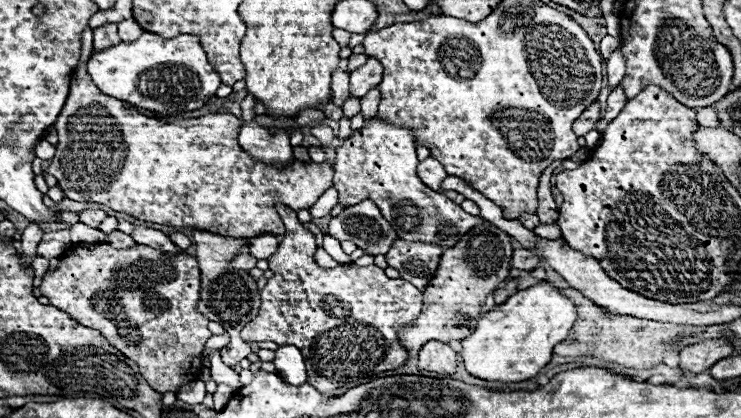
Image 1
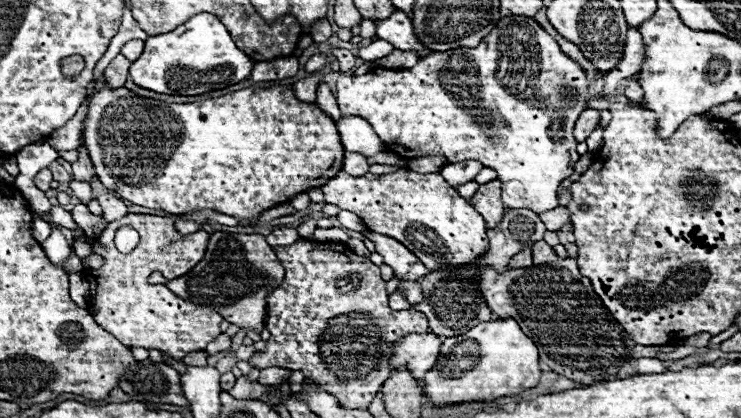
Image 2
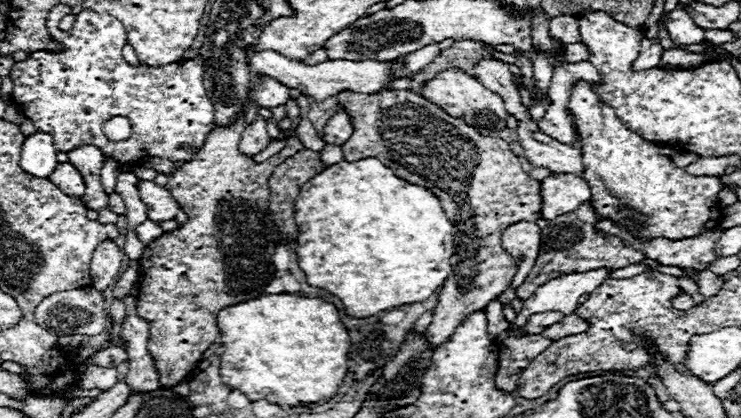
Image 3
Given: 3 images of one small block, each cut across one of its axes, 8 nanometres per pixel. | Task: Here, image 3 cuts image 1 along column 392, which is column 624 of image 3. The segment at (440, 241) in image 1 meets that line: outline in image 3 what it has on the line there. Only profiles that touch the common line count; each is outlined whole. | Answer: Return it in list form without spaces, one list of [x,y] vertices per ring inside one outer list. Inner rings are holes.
[[[578,82],[570,96],[570,110],[574,112],[576,126],[582,140],[582,162],[586,166],[584,174],[590,180],[592,198],[590,204],[594,212],[602,218],[610,218],[616,224],[628,228],[636,238],[668,238],[668,240],[682,240],[700,236],[706,230],[714,230],[720,220],[720,210],[714,204],[714,198],[722,190],[722,182],[718,176],[692,176],[682,168],[676,168],[668,156],[660,156],[658,148],[638,134],[628,130],[622,120],[614,114],[614,110],[604,104],[588,82]]]

